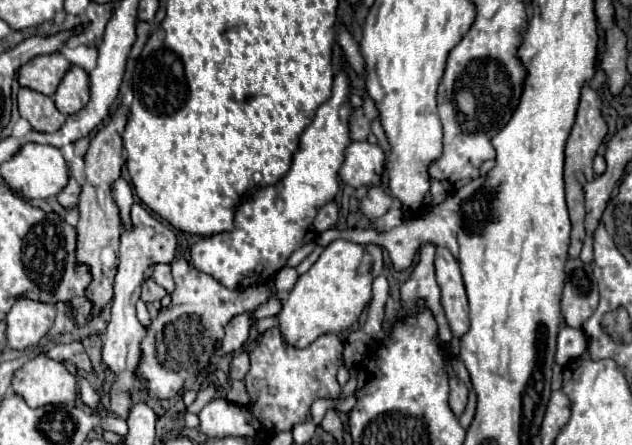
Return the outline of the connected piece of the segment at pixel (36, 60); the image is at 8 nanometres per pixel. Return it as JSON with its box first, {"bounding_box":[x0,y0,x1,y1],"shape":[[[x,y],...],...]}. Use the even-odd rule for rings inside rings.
{"bounding_box":[19,53,71,97],"shape":[[[61,53],[33,57],[19,69],[19,85],[51,97],[57,91],[57,85],[61,83],[69,67],[71,63]]]}

